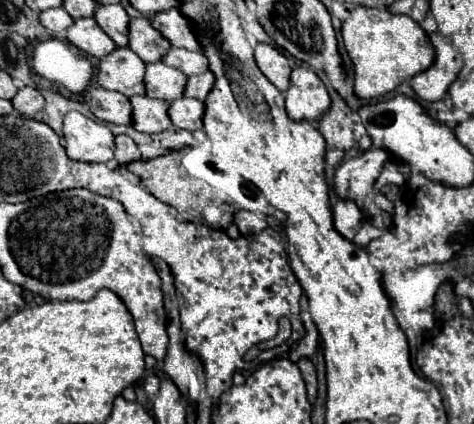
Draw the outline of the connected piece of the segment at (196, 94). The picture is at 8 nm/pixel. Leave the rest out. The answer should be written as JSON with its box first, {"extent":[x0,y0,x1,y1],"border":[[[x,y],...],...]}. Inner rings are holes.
{"extent":[183,72,213,100],"border":[[[203,72],[203,74],[187,78],[183,94],[185,96],[193,96],[197,100],[205,100],[207,92],[211,90],[211,86],[213,86],[213,74],[211,72]]]}

